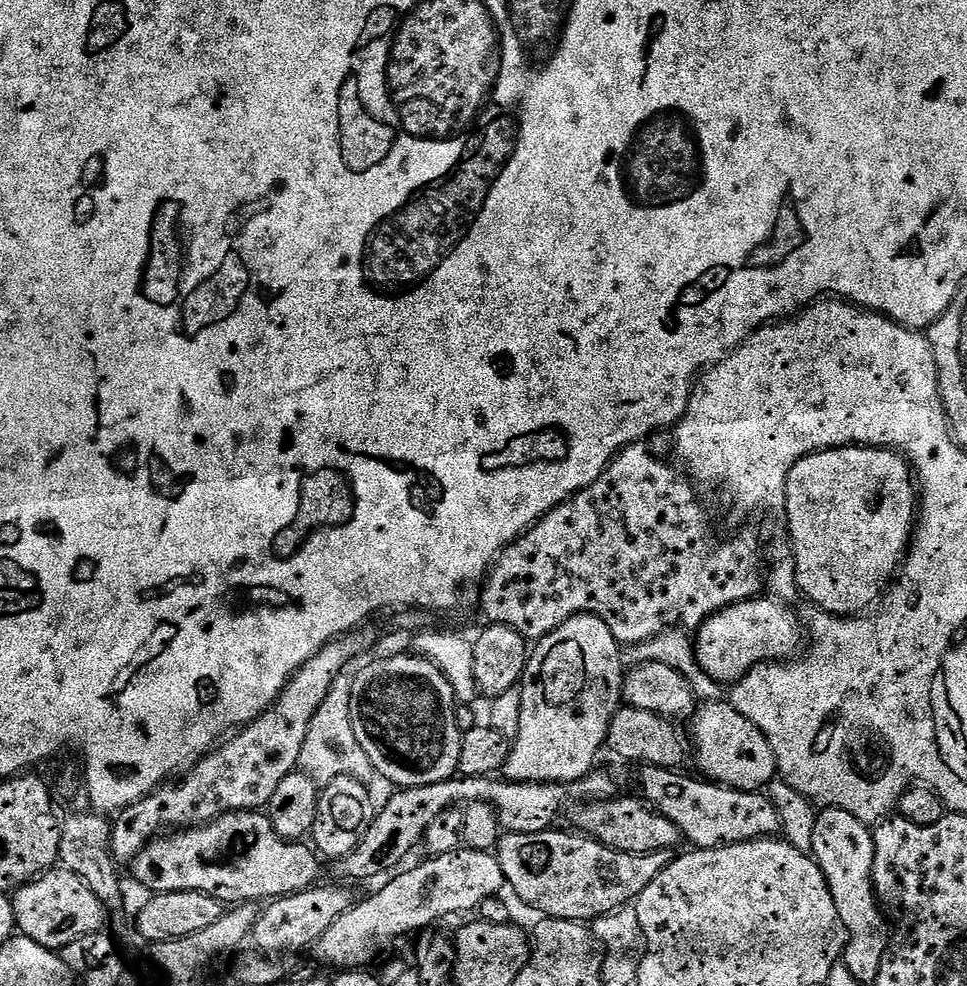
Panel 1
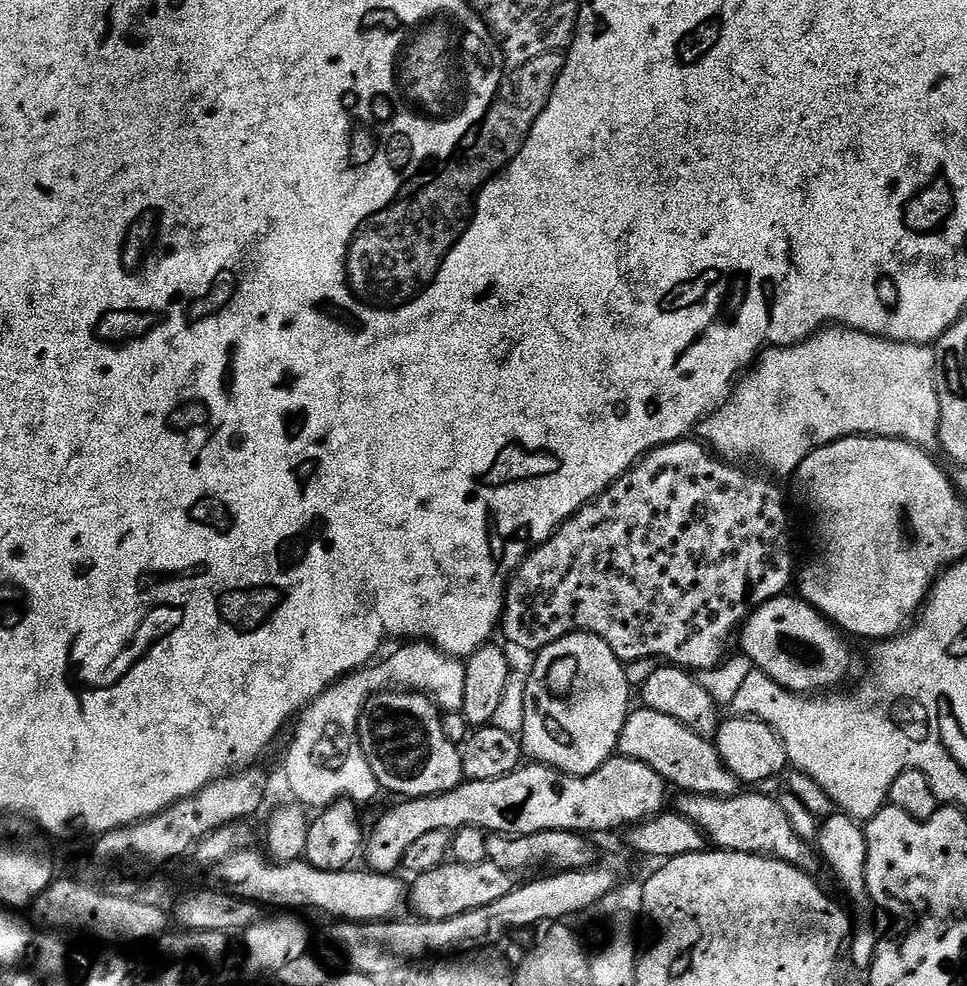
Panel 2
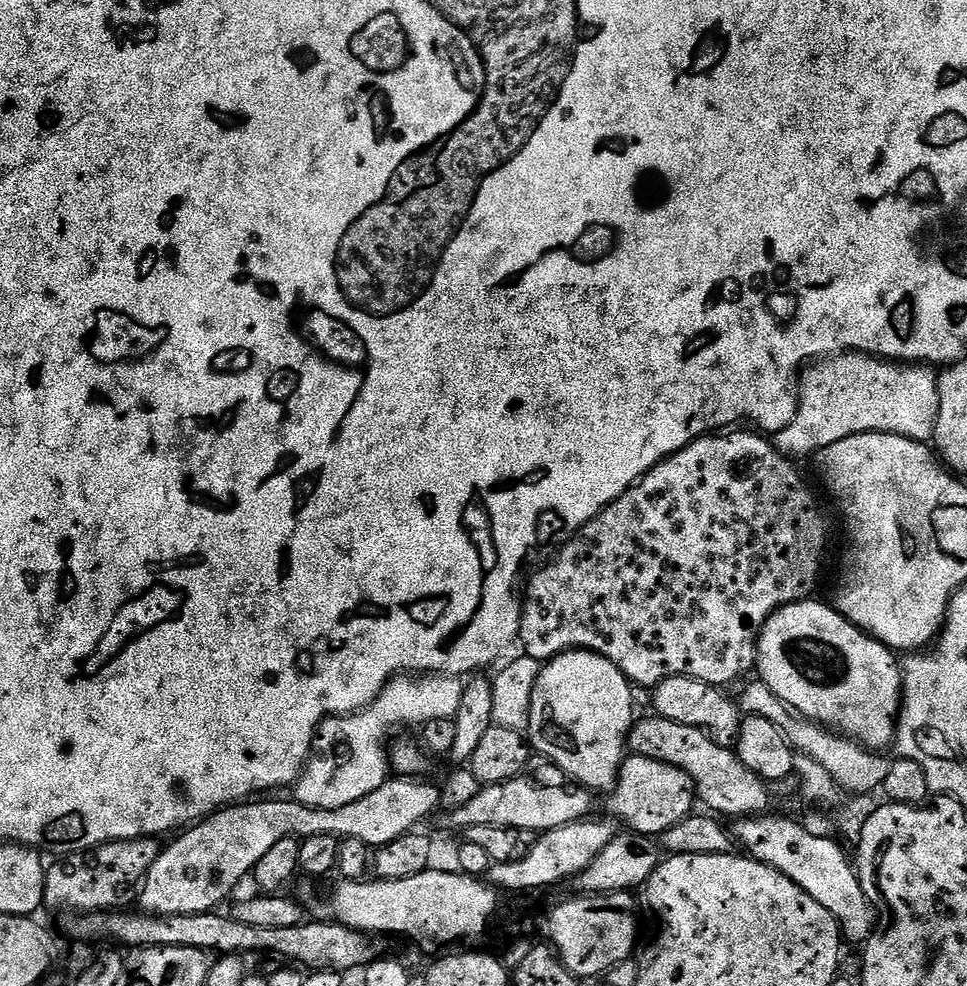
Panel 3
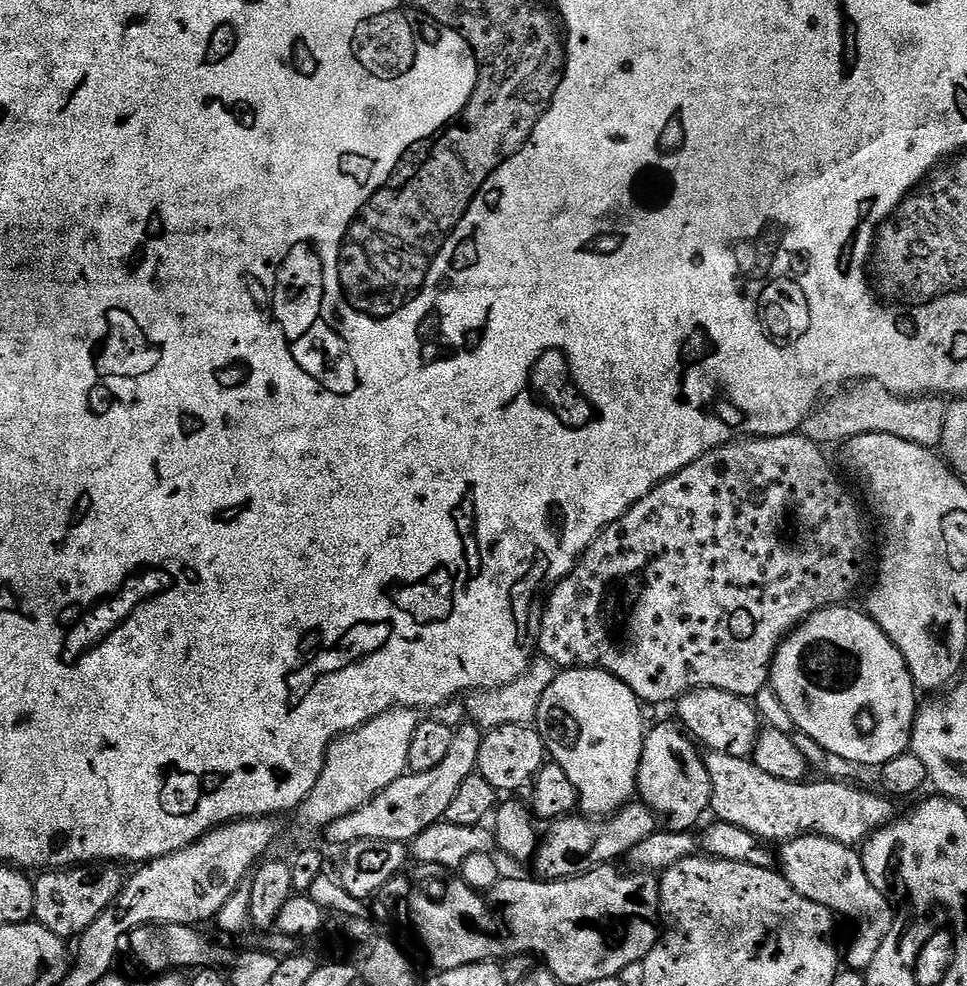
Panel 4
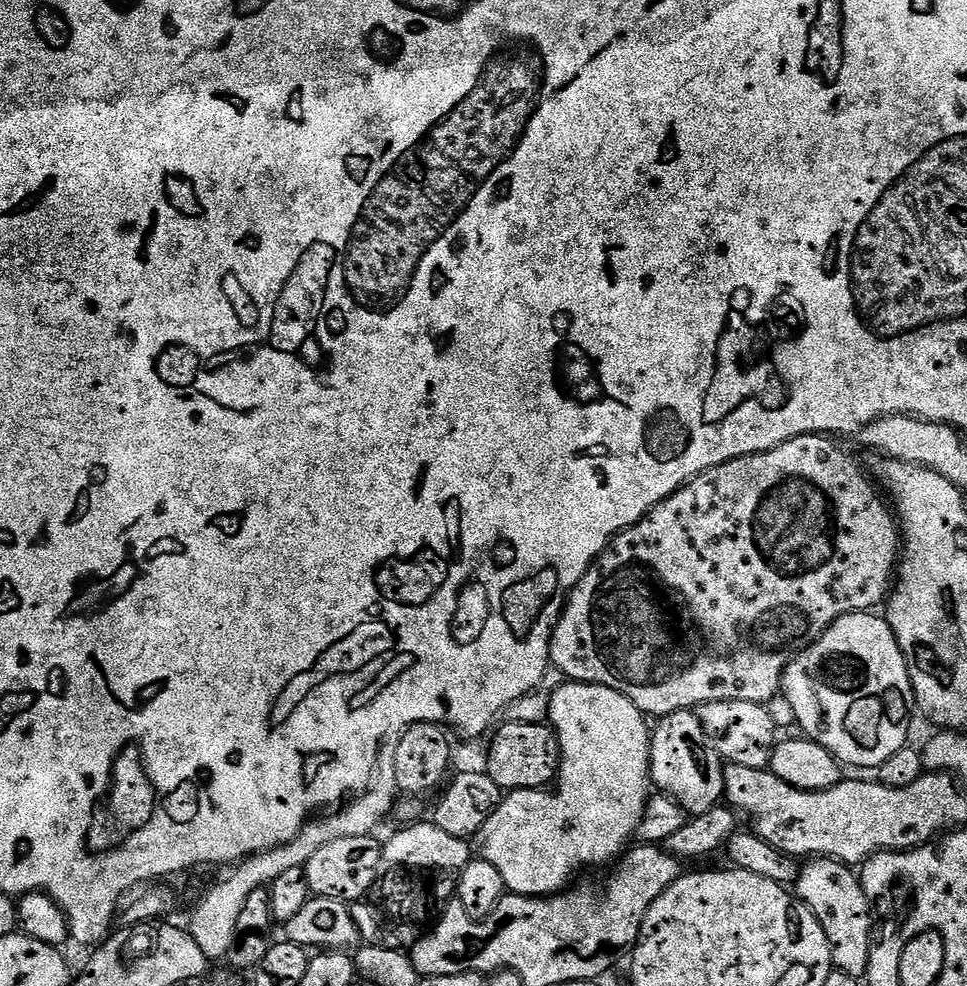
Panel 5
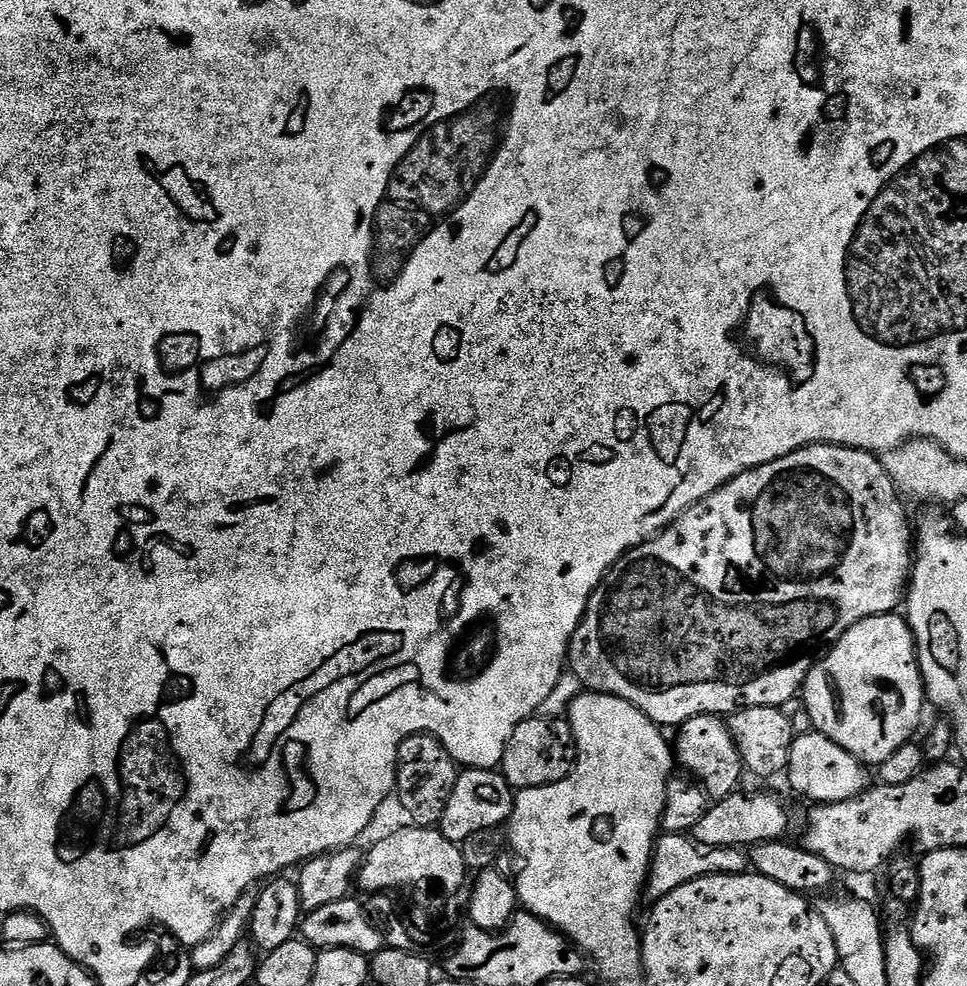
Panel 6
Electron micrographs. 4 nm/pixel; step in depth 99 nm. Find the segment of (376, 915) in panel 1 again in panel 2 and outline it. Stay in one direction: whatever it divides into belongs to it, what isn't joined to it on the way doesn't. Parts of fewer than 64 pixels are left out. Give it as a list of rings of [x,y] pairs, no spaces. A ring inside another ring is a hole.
[[[489,859],[478,865],[445,862],[429,872],[419,873],[413,880],[416,881],[410,884],[410,908],[412,904],[416,911],[413,913],[422,920],[445,920],[478,906],[490,906],[490,902],[506,898],[514,886],[513,873]]]

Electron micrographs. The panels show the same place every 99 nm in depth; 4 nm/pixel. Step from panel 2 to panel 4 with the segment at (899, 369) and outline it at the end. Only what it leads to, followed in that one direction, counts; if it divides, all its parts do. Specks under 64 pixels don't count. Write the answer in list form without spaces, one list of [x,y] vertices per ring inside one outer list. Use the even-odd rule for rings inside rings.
[[[856,386],[833,395],[831,399],[823,406],[817,407],[805,420],[802,429],[803,435],[821,446],[836,443],[839,445],[845,440],[852,440],[855,436],[871,432],[890,434],[906,442],[927,445],[928,436],[938,438],[944,429],[946,404],[940,398],[905,398],[887,392],[879,386]]]

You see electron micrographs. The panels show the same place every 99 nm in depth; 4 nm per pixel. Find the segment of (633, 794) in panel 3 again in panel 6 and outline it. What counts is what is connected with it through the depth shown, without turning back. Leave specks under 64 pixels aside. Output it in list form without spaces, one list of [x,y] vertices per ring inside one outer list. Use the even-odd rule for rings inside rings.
[[[695,716],[682,725],[674,736],[674,756],[685,773],[695,778],[713,801],[731,796],[741,787],[740,779],[746,776],[740,760],[738,746],[734,742],[727,723],[719,716]]]

